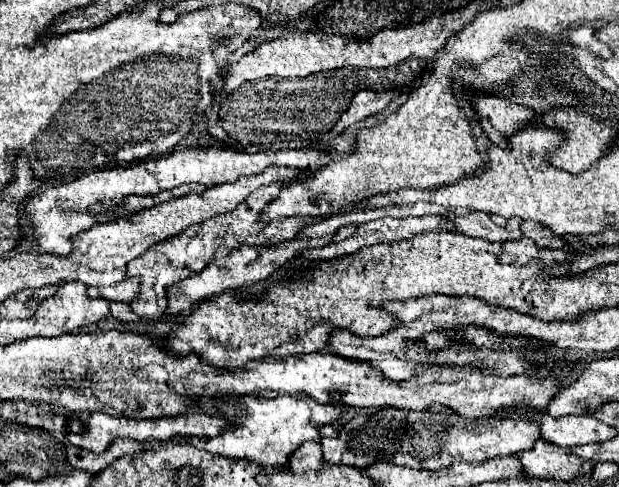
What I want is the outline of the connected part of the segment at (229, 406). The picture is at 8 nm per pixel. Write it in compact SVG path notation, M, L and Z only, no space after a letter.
M279 394L273 400L255 398L255 396L229 398L229 400L225 398L225 402L221 402L221 406L215 406L213 402L205 402L205 404L199 404L199 408L191 408L191 410L201 410L205 414L223 412L225 418L235 420L239 424L235 424L235 428L225 430L217 438L209 438L205 442L199 438L193 438L193 440L185 440L185 444L223 454L227 458L255 460L263 468L277 468L277 466L285 466L289 462L289 458L293 456L293 452L299 450L299 446L303 442L319 442L321 440L319 428L339 420L341 414L347 410L347 406L339 404L339 402L319 404L317 400L313 400L311 396L305 396L305 394L297 394L297 396Z

